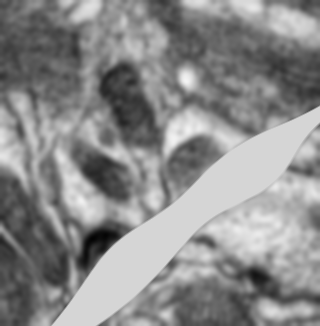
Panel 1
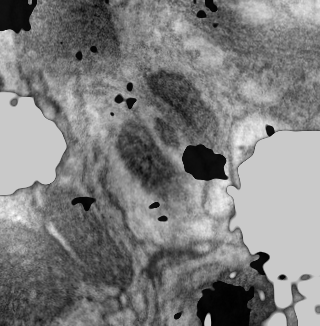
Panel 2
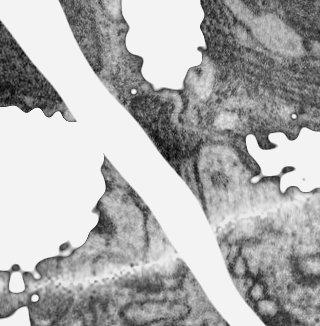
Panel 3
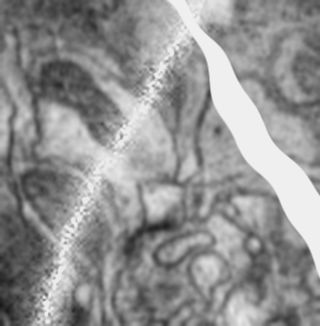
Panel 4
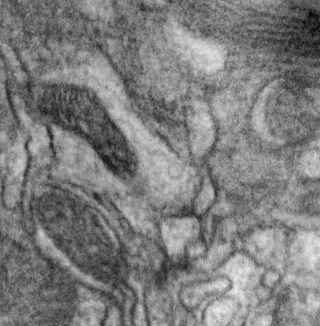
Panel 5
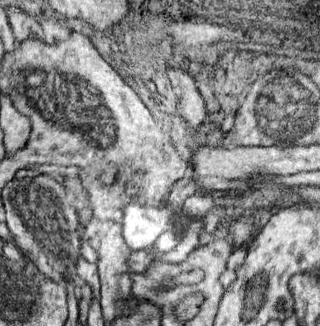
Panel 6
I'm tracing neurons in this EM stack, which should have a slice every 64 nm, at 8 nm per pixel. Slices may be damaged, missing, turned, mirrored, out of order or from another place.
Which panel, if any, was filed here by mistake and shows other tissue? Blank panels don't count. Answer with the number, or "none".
none

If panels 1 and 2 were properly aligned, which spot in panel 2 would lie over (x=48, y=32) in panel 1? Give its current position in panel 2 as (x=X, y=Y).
(x=96, y=29)

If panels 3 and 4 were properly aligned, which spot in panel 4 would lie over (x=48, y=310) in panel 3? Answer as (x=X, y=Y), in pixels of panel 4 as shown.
(x=89, y=253)

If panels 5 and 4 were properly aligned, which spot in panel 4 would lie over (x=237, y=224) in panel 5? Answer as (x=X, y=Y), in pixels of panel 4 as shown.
(x=217, y=190)

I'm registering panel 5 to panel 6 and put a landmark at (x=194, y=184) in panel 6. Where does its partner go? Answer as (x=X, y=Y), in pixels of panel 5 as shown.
(x=214, y=189)

